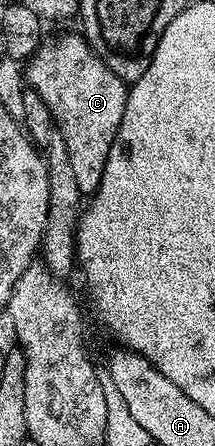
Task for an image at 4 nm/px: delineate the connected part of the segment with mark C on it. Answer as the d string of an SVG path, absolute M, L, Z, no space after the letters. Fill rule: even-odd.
M81 32L62 33L55 41L47 40L24 65L25 84L35 89L52 111L56 131L68 143L72 155L72 172L84 195L93 195L104 177L104 163L116 139L128 92L127 82L121 81L94 53Z

